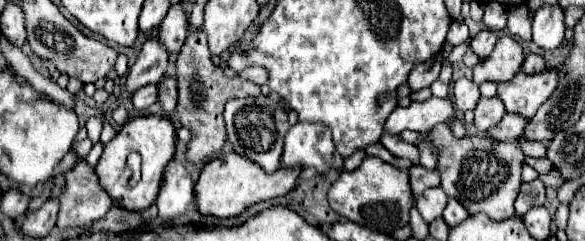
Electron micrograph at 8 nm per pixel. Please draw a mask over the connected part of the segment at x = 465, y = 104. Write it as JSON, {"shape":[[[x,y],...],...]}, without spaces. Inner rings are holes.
{"shape":[[[458,78],[452,86],[452,94],[454,94],[454,104],[460,112],[472,110],[480,100],[478,86],[468,78]]]}

